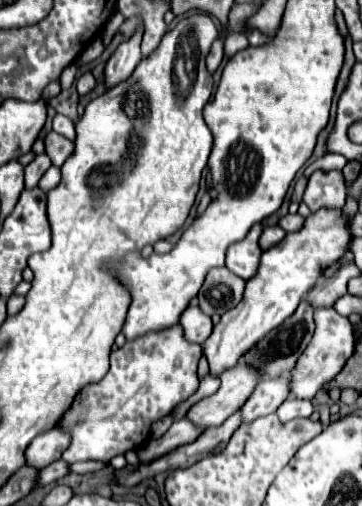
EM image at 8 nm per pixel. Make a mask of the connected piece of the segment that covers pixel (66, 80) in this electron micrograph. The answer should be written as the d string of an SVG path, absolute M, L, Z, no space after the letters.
M70 64L63 70L61 76L60 76L60 82L61 82L61 87L62 89L70 89L76 79L76 72L77 72L77 67L76 65Z

